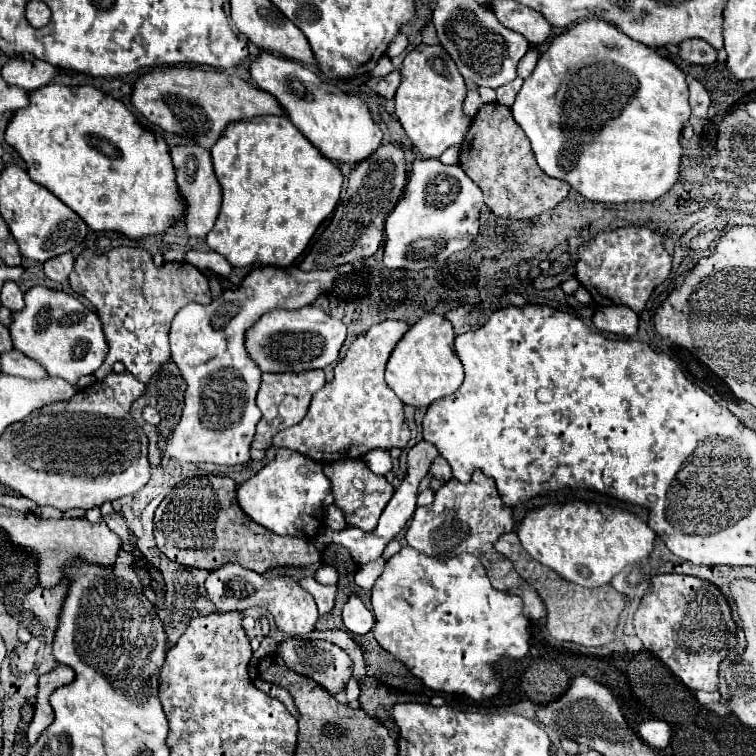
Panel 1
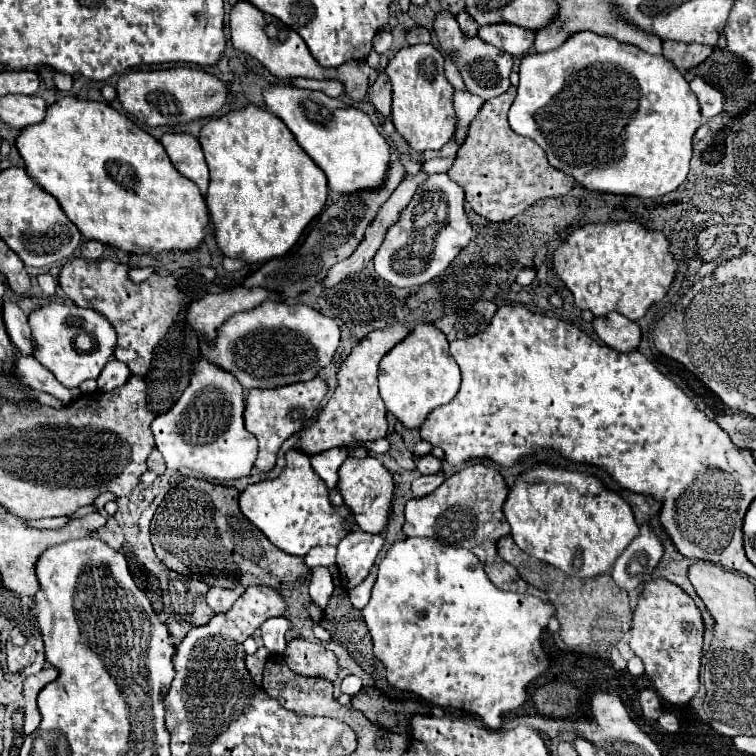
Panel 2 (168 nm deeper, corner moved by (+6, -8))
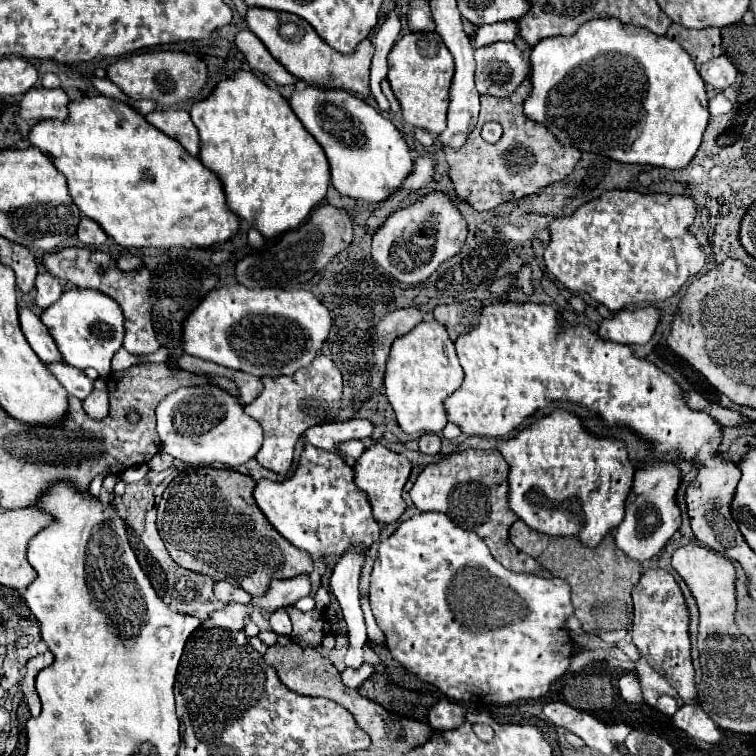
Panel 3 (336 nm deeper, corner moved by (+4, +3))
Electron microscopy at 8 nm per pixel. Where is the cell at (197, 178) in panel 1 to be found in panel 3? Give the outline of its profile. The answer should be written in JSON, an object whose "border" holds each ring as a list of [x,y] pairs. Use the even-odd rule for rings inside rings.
{"border":[[[165,108],[165,110],[155,110],[145,114],[145,120],[155,128],[159,128],[161,132],[165,132],[167,136],[179,140],[181,146],[191,156],[199,154],[199,134],[189,112],[179,108]]]}

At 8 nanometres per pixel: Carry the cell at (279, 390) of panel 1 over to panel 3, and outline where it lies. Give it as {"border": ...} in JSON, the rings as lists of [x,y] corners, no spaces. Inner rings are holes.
{"border":[[[321,354],[309,366],[299,368],[295,374],[263,378],[263,384],[265,388],[259,398],[245,406],[245,412],[255,418],[265,432],[263,446],[255,460],[275,474],[287,474],[293,464],[295,444],[303,432],[321,422],[331,422],[337,416],[343,392],[343,376],[331,358]]]}

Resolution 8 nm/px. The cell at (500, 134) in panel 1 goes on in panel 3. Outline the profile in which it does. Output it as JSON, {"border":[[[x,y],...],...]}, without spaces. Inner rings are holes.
{"border":[[[525,80],[509,98],[481,96],[479,122],[467,136],[465,144],[459,150],[443,148],[457,198],[467,202],[477,212],[491,210],[509,200],[519,200],[537,192],[545,184],[567,178],[581,158],[579,150],[559,144],[549,128],[543,128],[543,124],[523,116],[523,100],[527,98],[527,92],[531,92],[531,80]],[[489,120],[495,120],[503,126],[503,136],[497,144],[487,144],[481,138],[481,126]]]}

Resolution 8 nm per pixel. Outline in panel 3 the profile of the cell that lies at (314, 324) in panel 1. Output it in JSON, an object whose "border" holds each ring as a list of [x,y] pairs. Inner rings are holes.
{"border":[[[231,284],[211,290],[183,320],[183,352],[257,378],[283,376],[309,366],[327,340],[329,328],[329,310],[313,292]]]}

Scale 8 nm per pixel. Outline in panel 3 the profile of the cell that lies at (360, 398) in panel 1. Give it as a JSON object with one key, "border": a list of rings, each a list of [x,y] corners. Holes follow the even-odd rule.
{"border":[[[399,308],[389,312],[377,326],[375,330],[375,372],[371,374],[371,388],[379,390],[383,388],[383,372],[385,372],[385,360],[389,356],[391,344],[397,336],[403,336],[411,332],[419,322],[423,320],[423,312],[419,308]]]}

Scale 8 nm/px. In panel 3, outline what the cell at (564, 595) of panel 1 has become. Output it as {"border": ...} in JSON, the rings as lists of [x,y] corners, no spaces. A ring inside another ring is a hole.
{"border":[[[517,520],[509,530],[511,542],[525,554],[539,560],[553,576],[563,578],[571,584],[573,590],[573,606],[575,616],[581,620],[583,630],[593,634],[593,610],[595,610],[595,636],[605,632],[627,632],[633,622],[633,604],[631,590],[641,578],[641,564],[631,560],[623,550],[615,546],[613,534],[609,532],[605,540],[595,548],[587,548],[581,544],[577,536],[543,536]]]}

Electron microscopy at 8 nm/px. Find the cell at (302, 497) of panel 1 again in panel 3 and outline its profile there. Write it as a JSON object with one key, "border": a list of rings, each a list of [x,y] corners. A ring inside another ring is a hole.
{"border":[[[305,446],[297,472],[283,480],[257,480],[255,500],[273,528],[293,546],[307,550],[313,560],[341,556],[349,548],[365,548],[379,540],[381,524],[373,518],[367,494],[355,486],[355,472],[339,454]]]}

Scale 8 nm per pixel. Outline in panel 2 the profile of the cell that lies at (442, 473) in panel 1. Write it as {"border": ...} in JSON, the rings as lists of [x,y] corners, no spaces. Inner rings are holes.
{"border":[[[423,455],[417,461],[417,471],[421,475],[437,475],[441,471],[441,459],[437,459],[433,455]]]}

